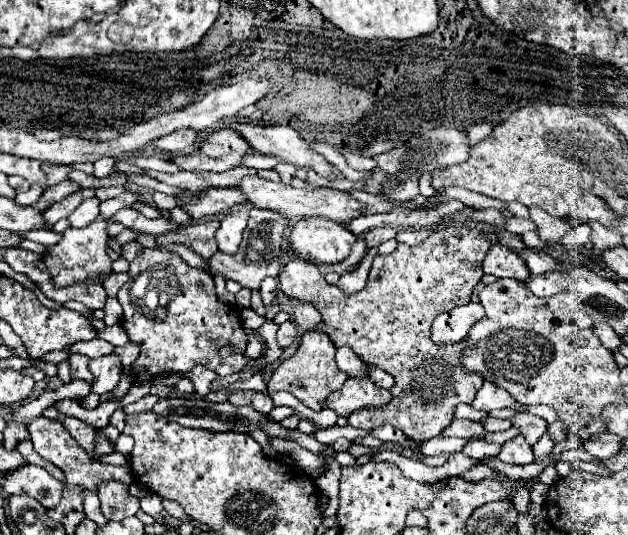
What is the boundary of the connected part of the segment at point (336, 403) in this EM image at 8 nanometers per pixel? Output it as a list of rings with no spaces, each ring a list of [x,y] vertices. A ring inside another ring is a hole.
[[[348,377],[338,391],[328,395],[326,405],[334,409],[338,415],[348,417],[352,411],[360,407],[386,405],[390,399],[392,393],[388,389],[380,389],[368,377]]]

